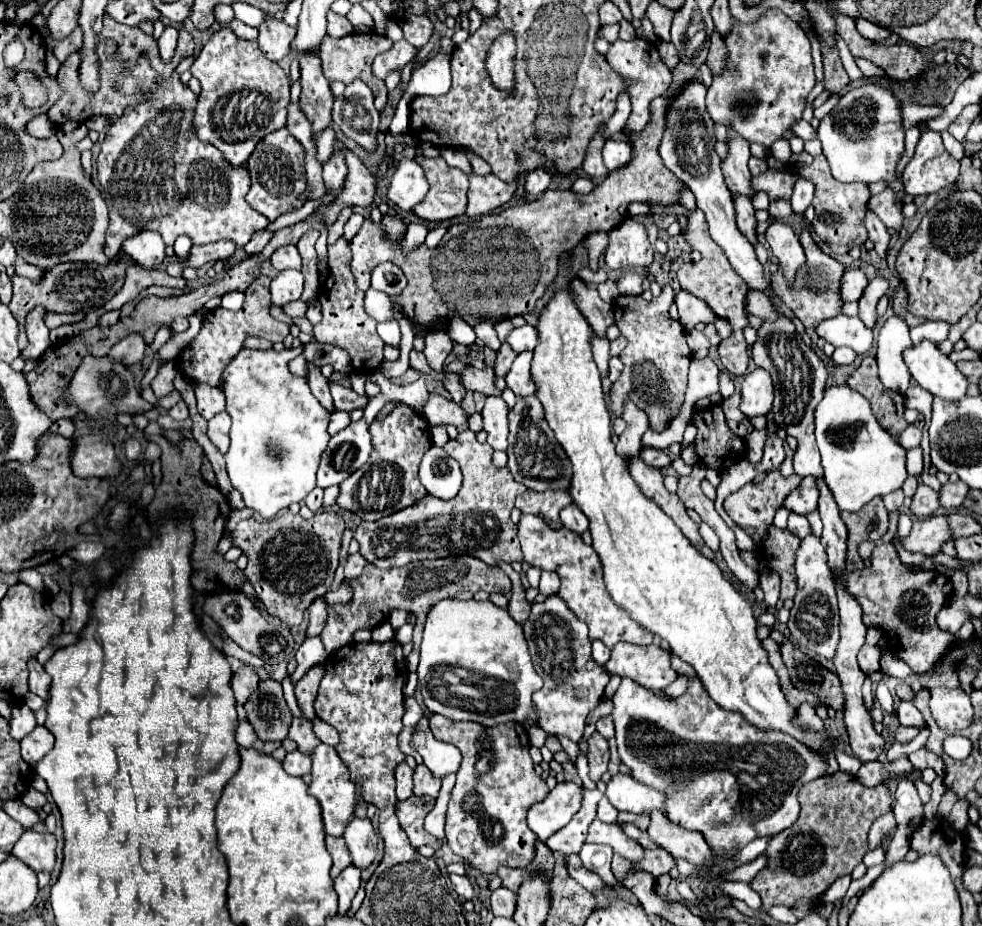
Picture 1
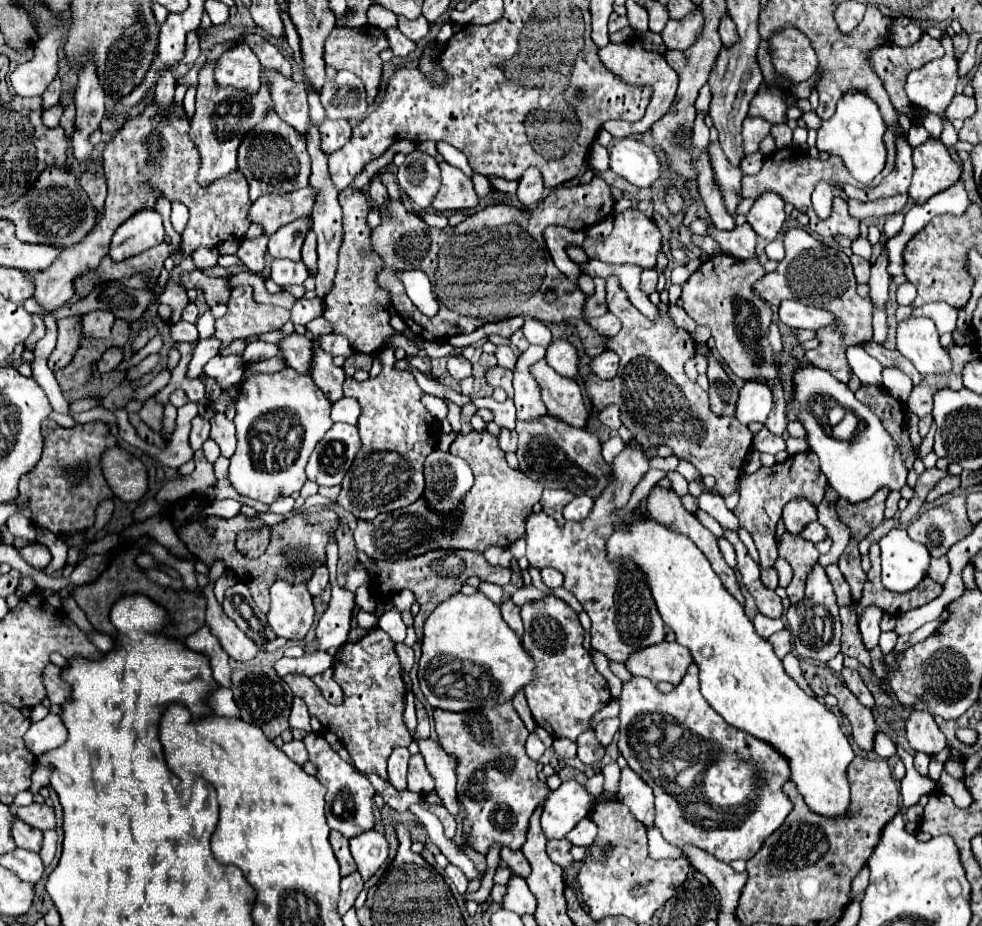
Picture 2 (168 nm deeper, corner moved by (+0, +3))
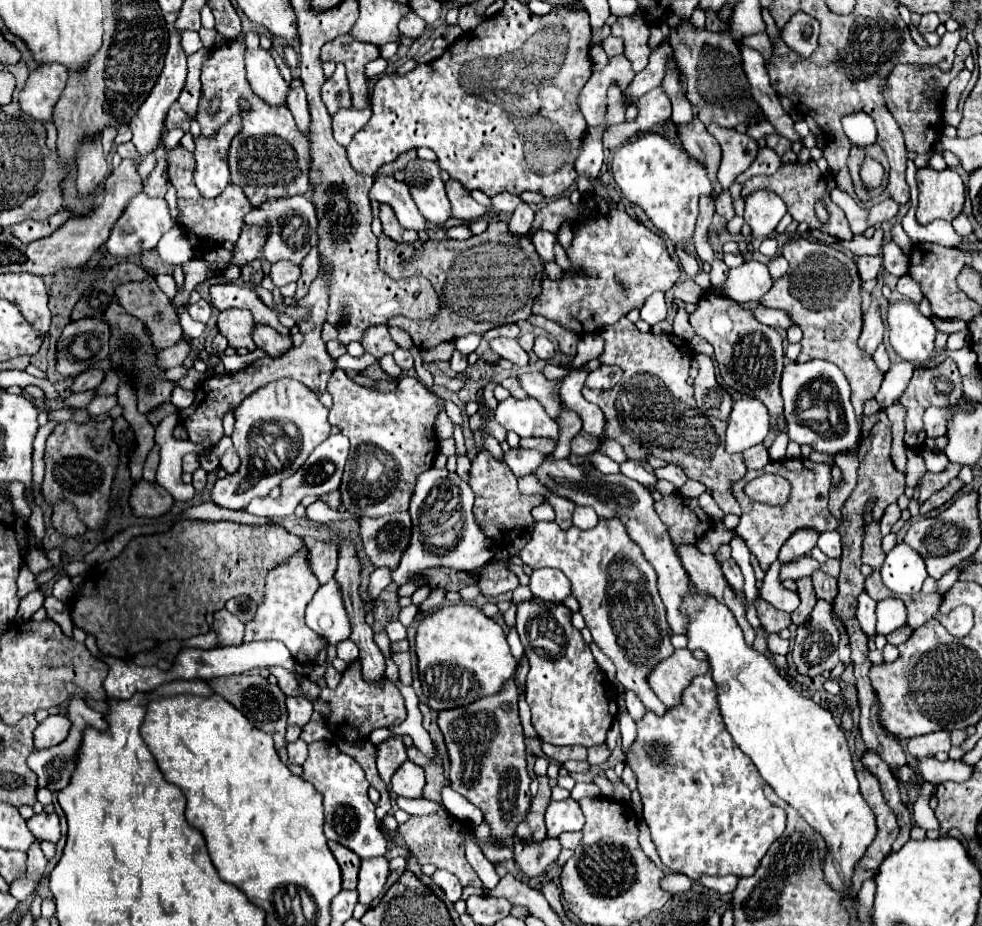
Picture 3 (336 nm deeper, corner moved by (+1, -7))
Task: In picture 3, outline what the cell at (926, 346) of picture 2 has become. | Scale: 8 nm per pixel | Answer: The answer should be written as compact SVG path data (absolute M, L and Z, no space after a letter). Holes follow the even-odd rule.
M891 302L887 314L887 328L889 342L903 360L915 366L931 360L935 350L935 326L919 312L915 302Z

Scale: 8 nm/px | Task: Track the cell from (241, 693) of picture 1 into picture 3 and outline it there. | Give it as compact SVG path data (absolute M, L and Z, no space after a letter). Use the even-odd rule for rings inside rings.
M215 612L213 632L217 634L219 646L241 646L243 642L243 624L235 616L229 616L229 612Z

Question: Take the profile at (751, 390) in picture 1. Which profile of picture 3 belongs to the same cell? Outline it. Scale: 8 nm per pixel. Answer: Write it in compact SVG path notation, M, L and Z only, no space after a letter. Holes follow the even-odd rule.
M743 398L733 404L727 428L727 452L745 452L769 434L769 414L761 400Z

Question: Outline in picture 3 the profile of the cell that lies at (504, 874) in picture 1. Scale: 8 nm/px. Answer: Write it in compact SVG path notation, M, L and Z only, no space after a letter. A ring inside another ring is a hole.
M545 838L541 844L521 844L521 840L513 844L513 860L529 878L539 876L549 864L557 860L561 852L561 844L557 838Z

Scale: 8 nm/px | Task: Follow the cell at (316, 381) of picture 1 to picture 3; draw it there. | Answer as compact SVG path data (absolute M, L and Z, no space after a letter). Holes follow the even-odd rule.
M261 324L255 326L253 340L255 340L257 348L263 348L267 352L267 356L271 356L271 358L279 358L293 346L291 336L283 336L277 330L273 330L269 326L261 326Z

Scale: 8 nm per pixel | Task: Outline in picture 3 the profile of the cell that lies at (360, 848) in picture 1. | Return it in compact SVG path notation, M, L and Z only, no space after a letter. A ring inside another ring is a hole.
M385 856L361 860L359 886L357 886L359 902L365 906L371 906L371 902L381 894L387 882L387 876L389 876L389 862Z

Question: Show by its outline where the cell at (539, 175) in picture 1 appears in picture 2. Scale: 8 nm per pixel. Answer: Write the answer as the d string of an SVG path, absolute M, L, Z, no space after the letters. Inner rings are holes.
M528 168L518 186L518 200L522 202L524 208L528 208L540 200L542 192L544 192L544 182L540 172L536 168Z

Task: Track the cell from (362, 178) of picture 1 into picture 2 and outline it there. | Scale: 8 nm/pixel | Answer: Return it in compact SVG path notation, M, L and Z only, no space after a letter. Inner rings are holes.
M374 176L372 182L370 182L370 198L374 200L374 204L378 208L384 208L388 204L388 200L390 200L388 192L386 192L386 186L378 180L378 176Z

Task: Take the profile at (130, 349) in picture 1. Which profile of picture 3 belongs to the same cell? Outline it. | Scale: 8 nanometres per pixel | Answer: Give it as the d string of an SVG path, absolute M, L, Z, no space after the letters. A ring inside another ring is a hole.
M95 368L95 370L85 370L81 372L75 382L73 382L73 392L83 392L83 390L91 390L97 388L101 384L101 380L105 378L105 372Z

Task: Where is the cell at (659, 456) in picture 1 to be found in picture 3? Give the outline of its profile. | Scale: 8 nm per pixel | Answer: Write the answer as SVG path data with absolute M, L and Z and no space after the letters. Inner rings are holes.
M667 464L665 468L657 468L657 470L655 470L655 476L657 476L659 480L671 482L671 484L677 486L677 488L681 488L681 486L685 484L685 480L687 480L685 472L683 472L679 466L675 466L675 464Z

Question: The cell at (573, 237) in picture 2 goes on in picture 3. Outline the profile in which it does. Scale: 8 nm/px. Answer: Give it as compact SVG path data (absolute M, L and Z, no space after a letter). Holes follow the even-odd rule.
M537 230L537 234L533 234L533 244L537 248L537 254L543 258L543 262L555 262L555 254L553 254L555 242L557 242L557 236L551 232Z

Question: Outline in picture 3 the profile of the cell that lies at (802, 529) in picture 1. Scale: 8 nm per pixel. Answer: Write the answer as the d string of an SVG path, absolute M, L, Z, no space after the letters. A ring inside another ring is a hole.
M837 530L831 532L821 532L817 540L817 548L827 554L829 558L839 558L841 556L841 538Z

